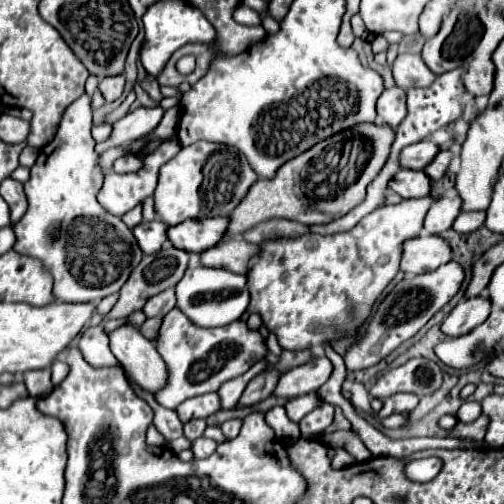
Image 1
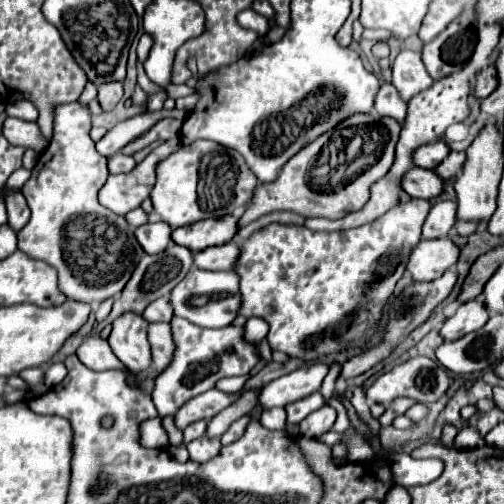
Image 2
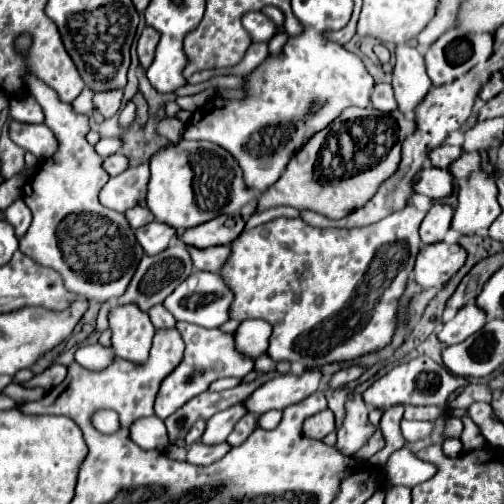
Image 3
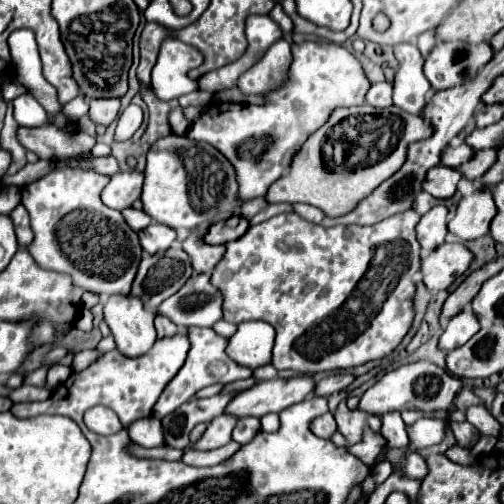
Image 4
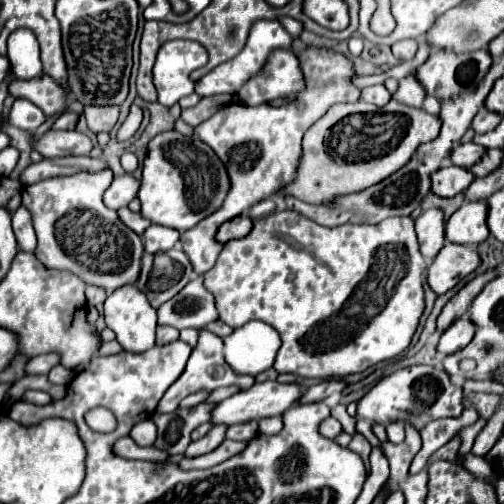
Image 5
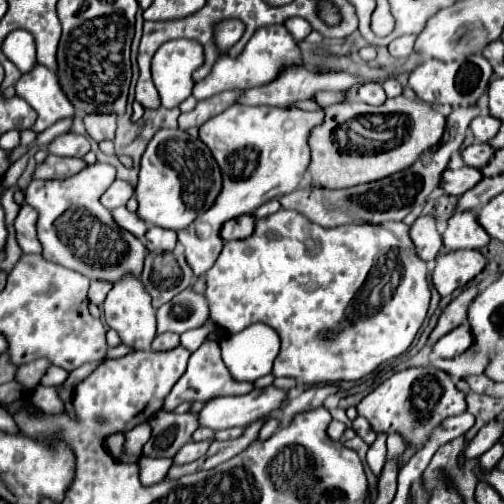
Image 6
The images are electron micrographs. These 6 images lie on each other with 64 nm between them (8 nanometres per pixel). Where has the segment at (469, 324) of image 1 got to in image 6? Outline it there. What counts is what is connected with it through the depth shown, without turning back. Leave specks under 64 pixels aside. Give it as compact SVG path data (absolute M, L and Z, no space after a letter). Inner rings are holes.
M462 324L460 328L448 332L446 336L442 336L434 346L432 346L432 352L438 356L438 358L456 358L460 354L464 354L468 348L472 346L472 334L470 334L470 326L468 324Z

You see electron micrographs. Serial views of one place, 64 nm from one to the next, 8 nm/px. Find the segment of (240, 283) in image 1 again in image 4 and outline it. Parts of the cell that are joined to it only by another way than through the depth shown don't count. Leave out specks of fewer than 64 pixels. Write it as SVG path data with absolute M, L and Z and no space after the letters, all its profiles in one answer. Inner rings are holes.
M208 274L192 276L174 296L164 300L162 316L172 320L176 326L206 326L222 318L222 296L210 284Z

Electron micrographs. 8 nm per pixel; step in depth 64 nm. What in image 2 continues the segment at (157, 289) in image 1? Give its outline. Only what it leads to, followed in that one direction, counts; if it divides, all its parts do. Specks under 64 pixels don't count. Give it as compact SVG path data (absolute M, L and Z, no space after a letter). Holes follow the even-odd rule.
M170 242L170 246L162 252L162 254L156 254L156 256L144 256L140 260L140 264L136 266L132 278L128 280L124 292L120 294L120 298L116 298L114 302L114 308L108 316L108 320L104 324L110 324L114 318L118 318L120 314L124 312L136 312L136 314L142 314L146 310L148 304L152 304L154 300L162 298L162 296L168 296L172 292L172 288L188 274L188 270L192 268L192 252L188 252L188 248L180 248L178 244Z

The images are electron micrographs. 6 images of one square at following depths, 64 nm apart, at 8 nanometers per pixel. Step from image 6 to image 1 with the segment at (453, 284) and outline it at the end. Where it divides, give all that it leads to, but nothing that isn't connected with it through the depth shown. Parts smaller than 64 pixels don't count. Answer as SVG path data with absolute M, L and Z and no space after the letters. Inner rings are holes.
M422 234L404 244L404 254L400 262L400 270L408 276L418 276L424 272L432 272L452 260L452 248L440 236Z

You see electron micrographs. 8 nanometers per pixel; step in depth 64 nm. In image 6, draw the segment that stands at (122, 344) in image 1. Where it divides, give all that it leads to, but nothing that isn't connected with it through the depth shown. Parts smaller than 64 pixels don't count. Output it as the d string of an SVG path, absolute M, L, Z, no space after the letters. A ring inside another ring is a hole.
M124 276L124 280L118 280L112 286L104 300L104 318L106 324L120 334L122 342L136 350L148 350L156 336L156 312L150 304L148 292L144 292L144 286L136 276Z

